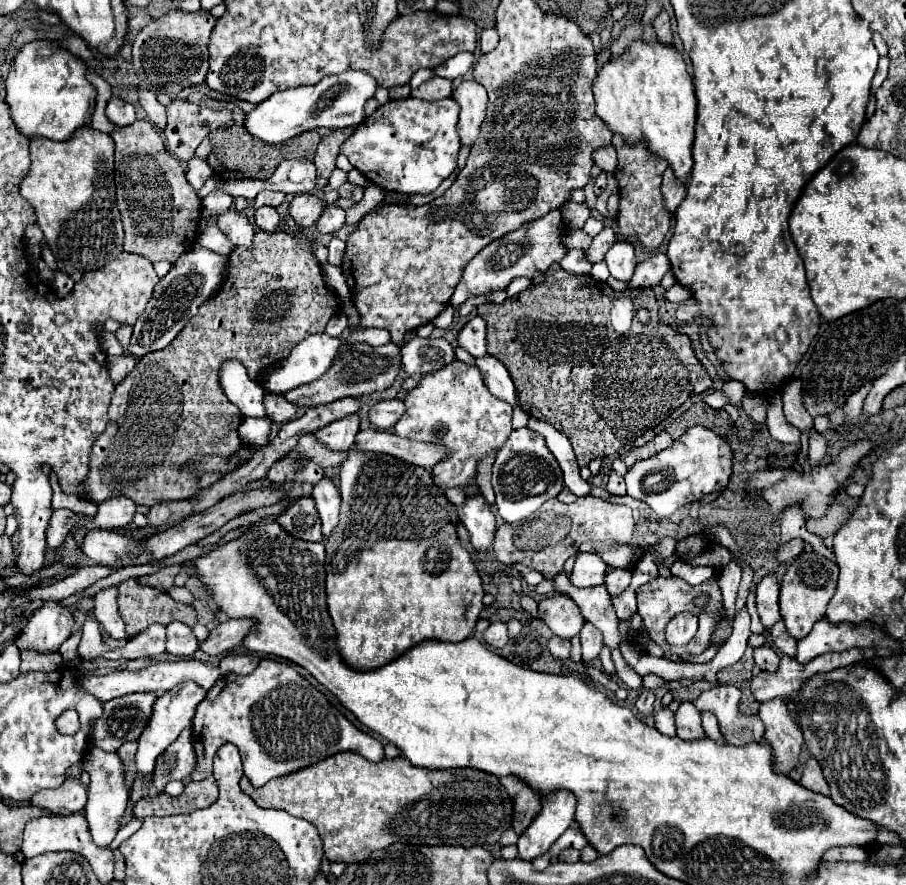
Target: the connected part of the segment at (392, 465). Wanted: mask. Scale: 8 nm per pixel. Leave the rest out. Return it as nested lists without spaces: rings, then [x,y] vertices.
[[[351,449],[351,453],[347,455],[347,459],[341,465],[341,473],[339,473],[339,493],[341,493],[341,523],[339,529],[335,529],[335,533],[331,535],[331,541],[325,541],[325,549],[327,549],[327,559],[325,559],[325,567],[327,567],[327,579],[325,579],[325,589],[327,589],[327,611],[333,619],[335,625],[335,633],[337,633],[337,651],[341,655],[341,659],[357,669],[357,671],[371,671],[371,669],[379,669],[391,661],[395,661],[397,657],[401,657],[403,653],[407,653],[409,649],[413,649],[415,645],[423,643],[423,641],[463,641],[471,635],[479,613],[483,609],[483,585],[481,585],[481,577],[471,561],[471,555],[467,553],[467,549],[461,547],[457,533],[455,533],[455,505],[445,497],[445,493],[433,483],[433,477],[427,469],[419,469],[415,465],[407,465],[405,461],[399,461],[397,457],[385,455],[385,453],[371,453],[371,451],[359,451],[359,449]]]

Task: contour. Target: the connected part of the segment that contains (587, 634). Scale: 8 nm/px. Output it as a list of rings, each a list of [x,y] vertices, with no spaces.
[[[585,623],[585,627],[581,629],[581,649],[583,649],[583,663],[591,663],[593,659],[599,657],[601,647],[603,647],[603,635],[597,627],[593,627],[591,623]]]

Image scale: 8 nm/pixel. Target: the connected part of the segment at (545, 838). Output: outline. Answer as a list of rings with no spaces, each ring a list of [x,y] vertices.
[[[569,791],[551,793],[541,799],[541,813],[519,837],[519,857],[533,861],[549,851],[549,847],[569,829],[575,815],[575,797]]]

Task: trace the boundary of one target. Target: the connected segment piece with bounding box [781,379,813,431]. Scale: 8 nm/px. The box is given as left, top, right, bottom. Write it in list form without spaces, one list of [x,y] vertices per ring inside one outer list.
[[[791,379],[789,385],[783,389],[783,411],[785,417],[799,427],[801,431],[807,431],[813,427],[813,419],[807,415],[807,409],[803,407],[803,387],[799,379]]]

